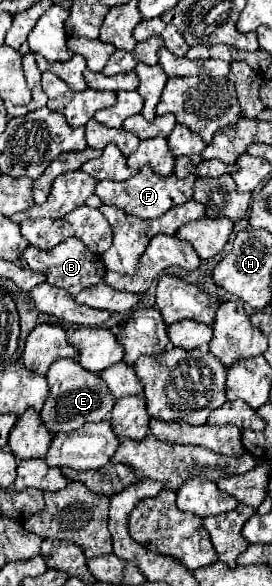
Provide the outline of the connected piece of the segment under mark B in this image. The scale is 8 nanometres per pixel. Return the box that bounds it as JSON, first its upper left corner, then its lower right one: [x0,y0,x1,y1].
[19,238,105,296]

